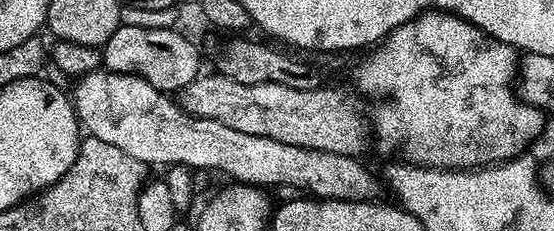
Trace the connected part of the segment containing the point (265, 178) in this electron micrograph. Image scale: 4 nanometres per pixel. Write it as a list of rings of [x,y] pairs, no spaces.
[[[99,69],[81,76],[72,90],[74,111],[78,115],[81,130],[91,139],[108,141],[108,145],[116,145],[116,149],[128,153],[128,157],[136,157],[136,161],[153,165],[184,165],[188,168],[202,168],[211,173],[219,171],[227,175],[227,180],[234,183],[245,183],[247,187],[299,187],[299,192],[309,193],[319,199],[347,199],[353,203],[374,201],[379,198],[378,179],[365,167],[361,158],[340,153],[324,153],[316,149],[304,149],[296,145],[284,145],[280,141],[272,141],[268,137],[256,137],[252,133],[240,133],[236,129],[228,129],[228,125],[220,125],[220,121],[208,121],[204,117],[196,117],[188,113],[177,102],[174,103],[165,91],[158,91],[148,81],[138,75],[125,75]]]

